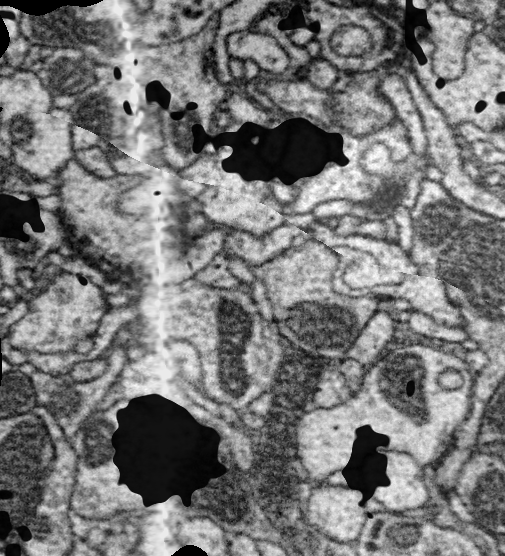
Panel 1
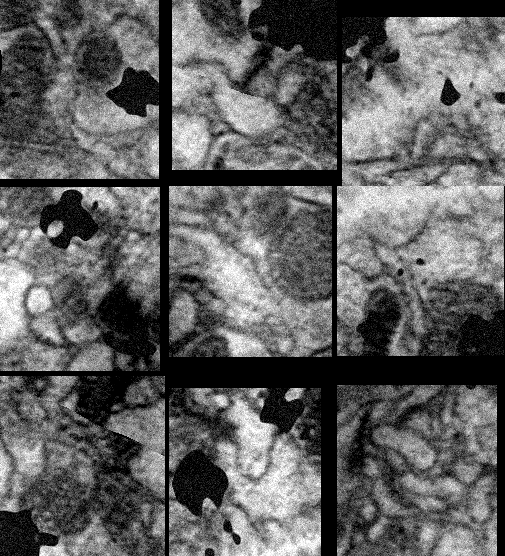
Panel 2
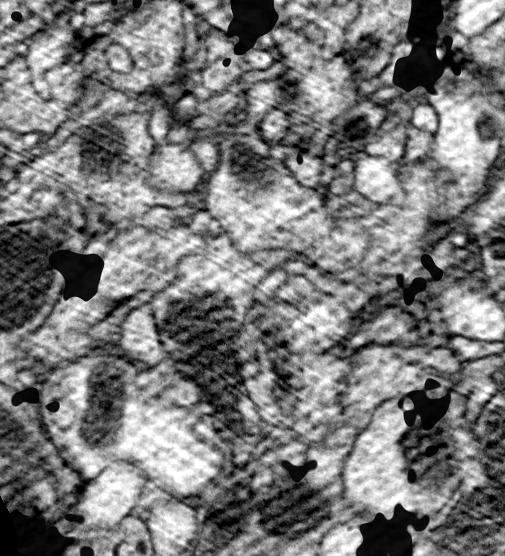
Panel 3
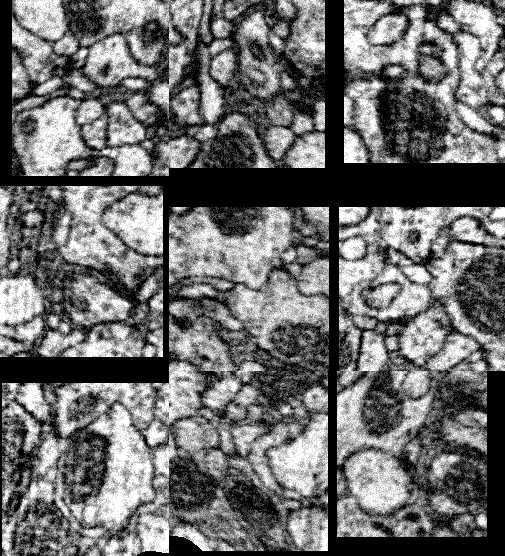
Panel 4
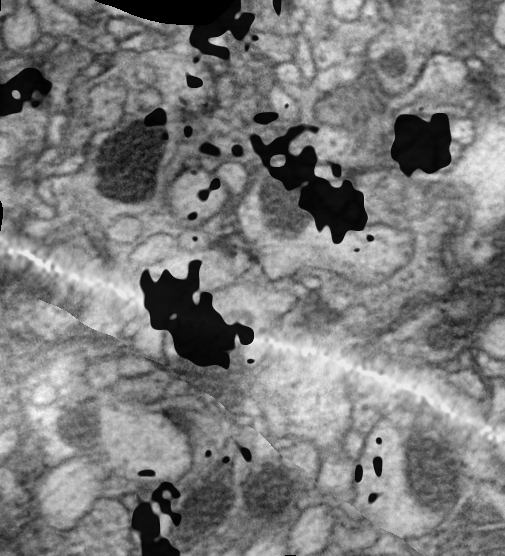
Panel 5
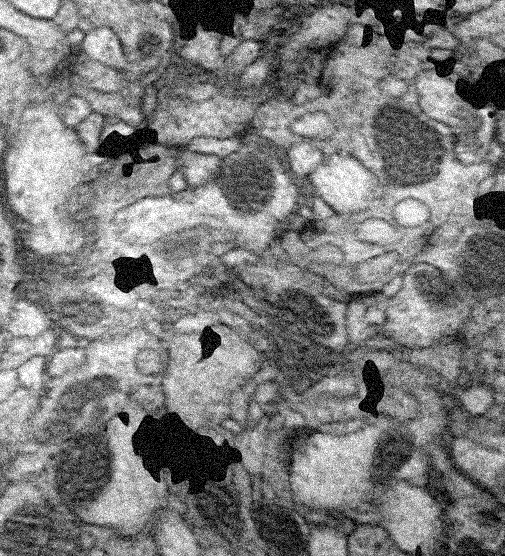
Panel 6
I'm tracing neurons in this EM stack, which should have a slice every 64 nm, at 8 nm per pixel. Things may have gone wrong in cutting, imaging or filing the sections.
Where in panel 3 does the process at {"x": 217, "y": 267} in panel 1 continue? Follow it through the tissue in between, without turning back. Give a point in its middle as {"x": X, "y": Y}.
{"x": 295, "y": 288}

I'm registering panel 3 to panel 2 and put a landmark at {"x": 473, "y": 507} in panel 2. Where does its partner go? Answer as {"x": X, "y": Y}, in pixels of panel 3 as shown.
{"x": 165, "y": 125}

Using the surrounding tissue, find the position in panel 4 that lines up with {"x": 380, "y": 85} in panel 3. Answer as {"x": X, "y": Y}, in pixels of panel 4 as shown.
{"x": 135, "y": 73}

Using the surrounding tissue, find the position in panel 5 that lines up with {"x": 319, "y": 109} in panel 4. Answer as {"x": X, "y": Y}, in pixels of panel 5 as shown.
{"x": 190, "y": 143}

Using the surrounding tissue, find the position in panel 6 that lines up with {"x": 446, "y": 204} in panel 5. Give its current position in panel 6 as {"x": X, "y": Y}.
{"x": 81, "y": 191}

